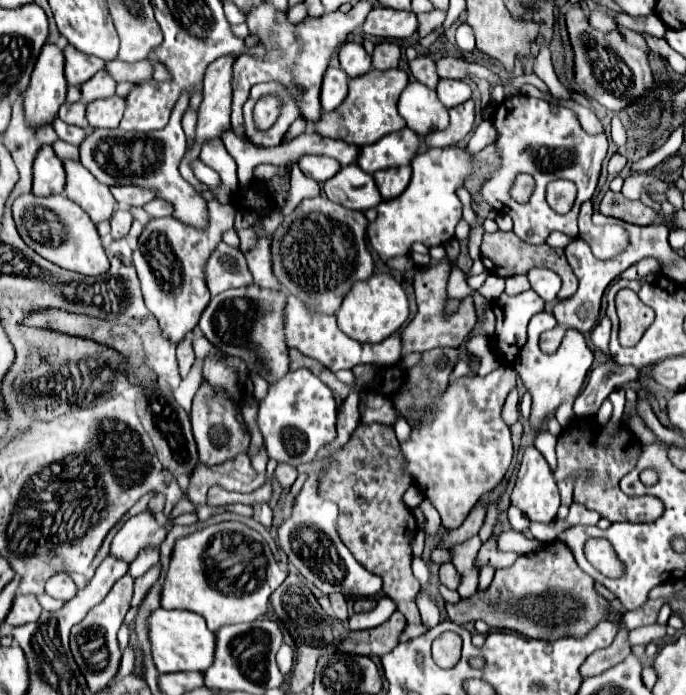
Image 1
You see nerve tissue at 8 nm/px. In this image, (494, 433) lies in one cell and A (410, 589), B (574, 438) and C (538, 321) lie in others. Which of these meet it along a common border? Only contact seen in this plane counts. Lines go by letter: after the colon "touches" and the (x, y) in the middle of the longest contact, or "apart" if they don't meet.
A: touches (406, 465)
B: apart
C: touches (515, 370)

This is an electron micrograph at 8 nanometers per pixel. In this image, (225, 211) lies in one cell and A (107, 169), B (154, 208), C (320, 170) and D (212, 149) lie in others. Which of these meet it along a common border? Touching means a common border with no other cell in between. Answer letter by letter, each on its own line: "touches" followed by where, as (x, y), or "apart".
A: touches (194, 227)
B: touches (162, 217)
C: apart
D: touches (221, 202)

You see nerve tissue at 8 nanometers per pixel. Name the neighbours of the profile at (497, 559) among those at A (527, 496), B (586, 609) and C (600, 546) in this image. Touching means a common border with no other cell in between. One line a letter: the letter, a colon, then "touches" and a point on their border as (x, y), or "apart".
A: apart
B: touches (509, 566)
C: apart

